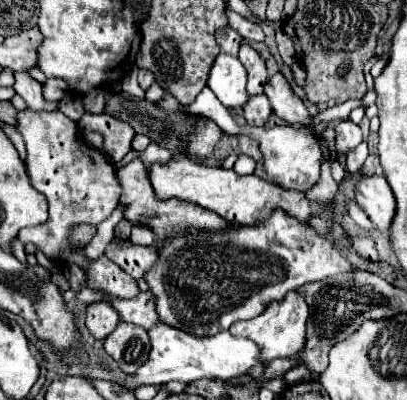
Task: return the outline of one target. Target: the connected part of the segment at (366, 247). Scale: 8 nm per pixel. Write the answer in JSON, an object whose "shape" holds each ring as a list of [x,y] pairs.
{"shape":[[[353,241],[353,247],[355,247],[355,251],[357,251],[359,255],[363,255],[363,257],[367,257],[367,259],[373,259],[373,261],[379,259],[373,241]]]}

